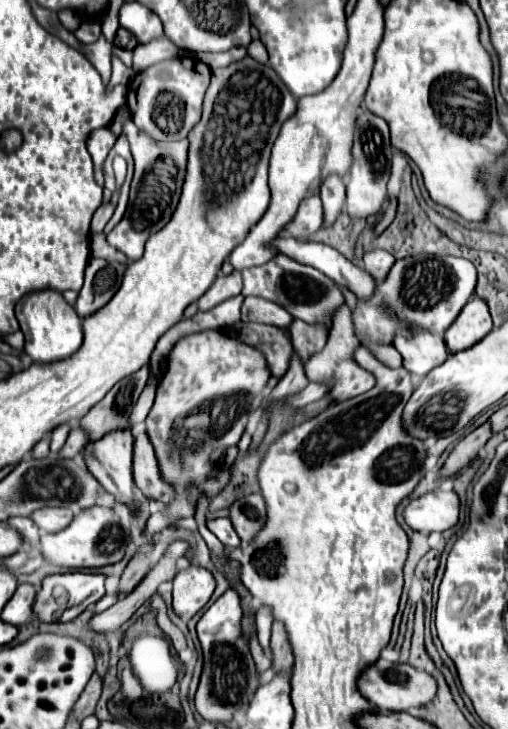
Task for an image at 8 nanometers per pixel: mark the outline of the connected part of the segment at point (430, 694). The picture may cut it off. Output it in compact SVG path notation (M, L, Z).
M376 660L360 672L358 690L364 692L364 698L380 712L402 712L406 708L428 704L436 694L436 682L430 674L416 670L410 664L388 664L386 660Z

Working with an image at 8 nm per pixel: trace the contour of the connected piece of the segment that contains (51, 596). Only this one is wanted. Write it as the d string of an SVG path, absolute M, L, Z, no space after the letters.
M66 572L66 574L54 574L54 576L48 576L44 582L42 582L42 588L36 596L36 602L34 602L34 612L38 616L38 620L42 622L54 622L56 620L56 614L60 622L68 622L72 618L76 618L78 614L82 614L90 604L96 604L106 588L106 576L104 574L86 574L86 572Z

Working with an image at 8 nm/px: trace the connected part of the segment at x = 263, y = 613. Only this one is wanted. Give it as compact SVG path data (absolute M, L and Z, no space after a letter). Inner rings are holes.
M260 608L256 614L256 630L258 630L258 640L264 650L268 650L270 642L270 626L272 626L272 614L268 608Z

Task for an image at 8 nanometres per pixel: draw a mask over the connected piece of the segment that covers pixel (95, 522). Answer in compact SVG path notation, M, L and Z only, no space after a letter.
M92 506L74 516L68 528L56 534L40 536L40 550L46 562L62 568L100 568L116 564L124 558L128 546L128 536L120 526L120 518L112 508Z

